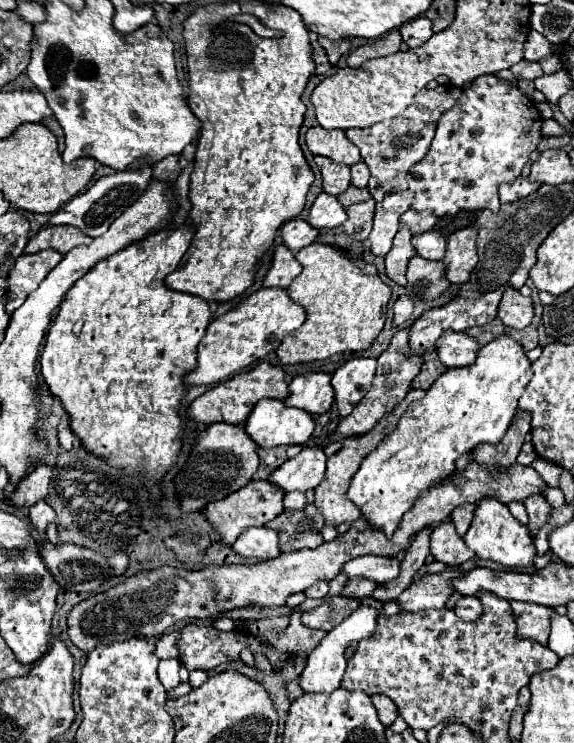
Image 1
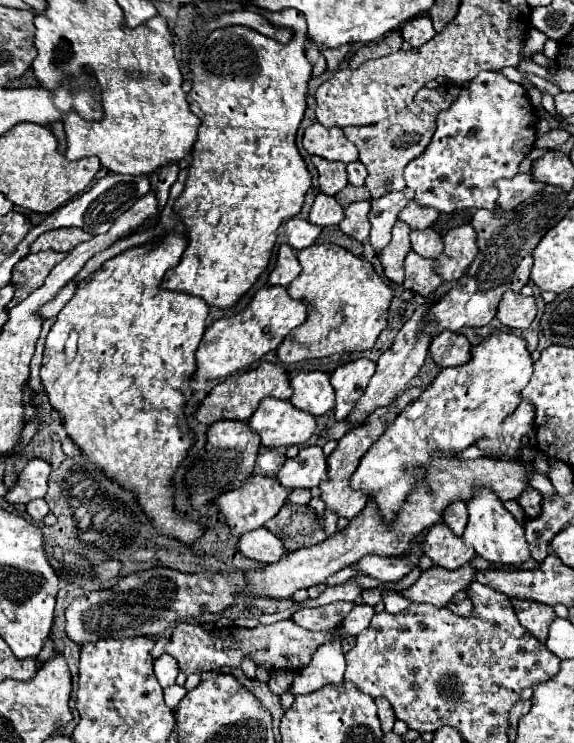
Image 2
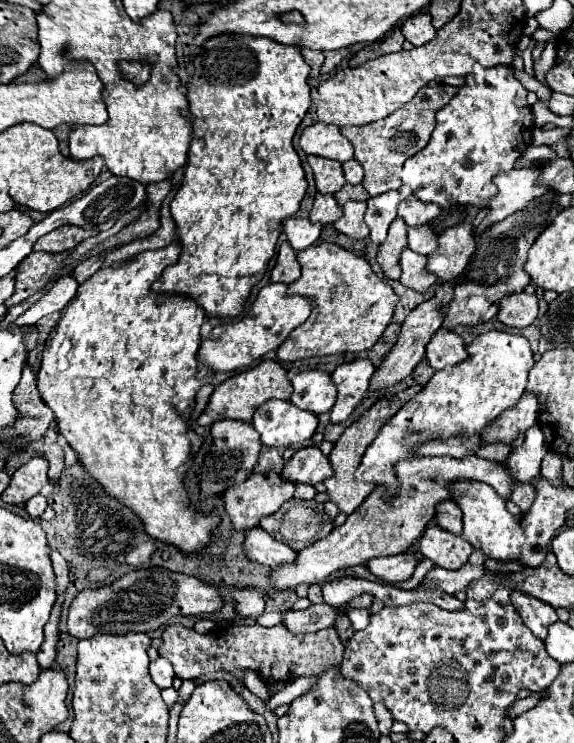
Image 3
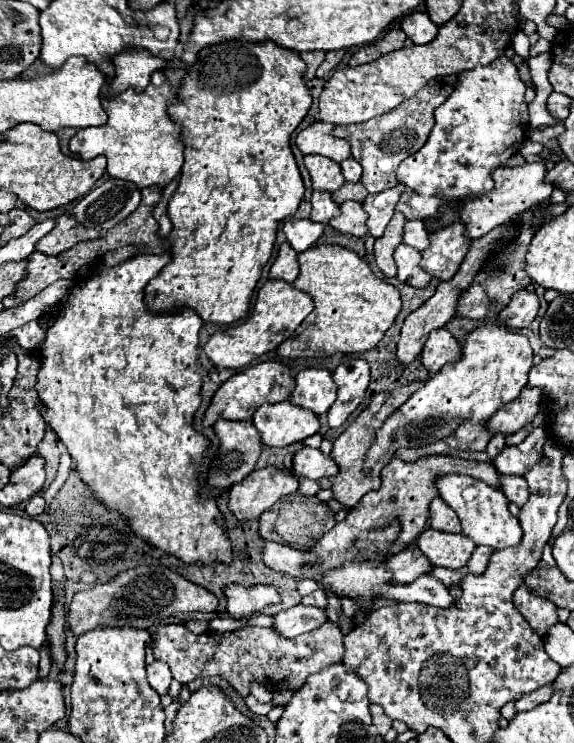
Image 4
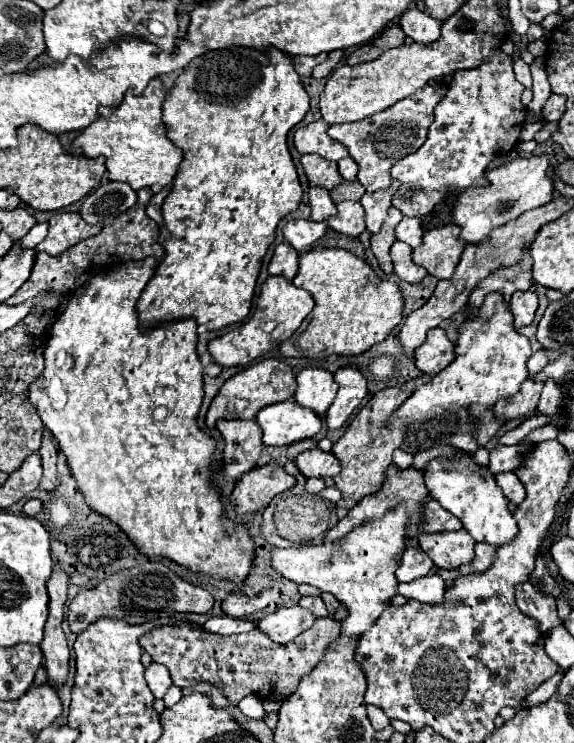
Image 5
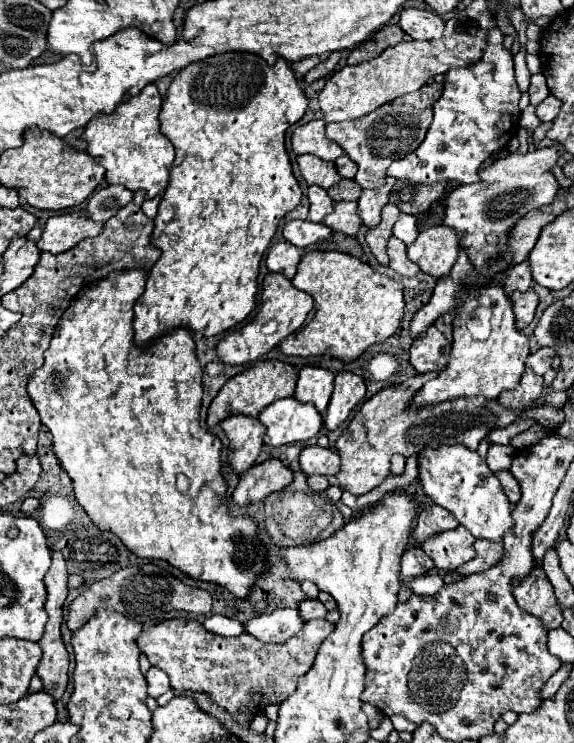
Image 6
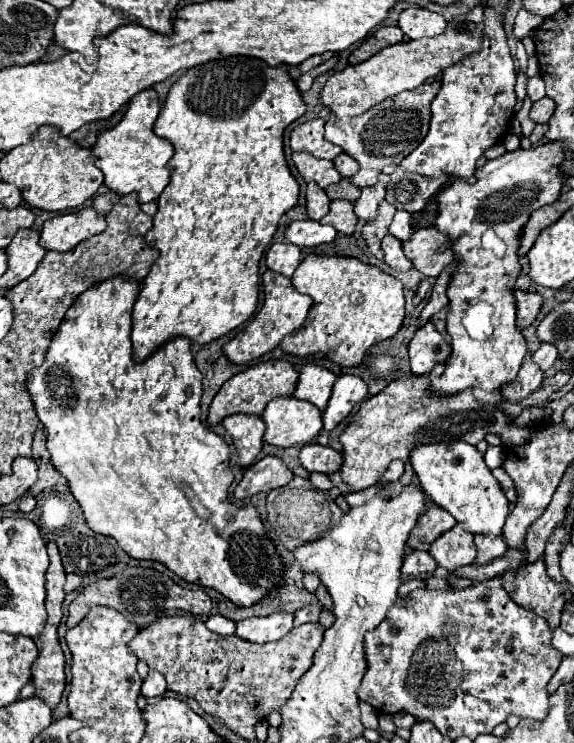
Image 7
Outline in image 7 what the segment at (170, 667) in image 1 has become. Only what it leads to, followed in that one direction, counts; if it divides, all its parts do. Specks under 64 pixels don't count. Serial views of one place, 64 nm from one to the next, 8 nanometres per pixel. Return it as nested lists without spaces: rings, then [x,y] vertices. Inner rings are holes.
[[[150,670],[146,680],[142,682],[142,696],[144,698],[154,698],[154,696],[162,696],[166,692],[166,680],[160,676],[160,672]]]

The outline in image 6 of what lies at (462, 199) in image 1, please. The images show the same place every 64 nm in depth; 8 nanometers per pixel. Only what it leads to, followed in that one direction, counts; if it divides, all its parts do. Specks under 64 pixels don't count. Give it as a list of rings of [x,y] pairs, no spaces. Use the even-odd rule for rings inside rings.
[[[500,28],[488,32],[488,46],[482,58],[466,68],[452,68],[444,76],[442,96],[434,102],[434,120],[424,142],[402,160],[388,168],[388,176],[406,178],[420,184],[446,180],[454,184],[474,184],[478,170],[486,158],[506,148],[512,132],[518,130],[518,84],[514,80],[514,62],[510,50],[504,48]]]

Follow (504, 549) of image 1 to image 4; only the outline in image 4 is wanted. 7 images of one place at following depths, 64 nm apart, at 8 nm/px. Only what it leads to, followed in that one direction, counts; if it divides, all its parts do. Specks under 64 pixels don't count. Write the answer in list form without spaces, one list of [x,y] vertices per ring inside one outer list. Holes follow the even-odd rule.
[[[446,474],[446,476],[438,476],[434,482],[440,498],[458,514],[460,522],[462,522],[462,534],[466,534],[474,544],[486,544],[494,550],[502,550],[508,546],[516,546],[522,540],[522,528],[518,524],[518,518],[514,518],[508,512],[508,500],[506,496],[478,480],[472,476],[464,476],[464,474]]]

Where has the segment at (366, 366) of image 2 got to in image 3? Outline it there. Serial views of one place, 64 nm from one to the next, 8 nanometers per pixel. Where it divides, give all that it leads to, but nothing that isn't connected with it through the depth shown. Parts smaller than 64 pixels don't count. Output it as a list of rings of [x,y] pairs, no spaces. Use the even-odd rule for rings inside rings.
[[[362,358],[340,364],[334,370],[332,382],[338,388],[338,400],[336,400],[334,408],[330,410],[330,422],[332,424],[344,422],[352,414],[352,410],[362,402],[372,374],[374,374],[372,362],[362,360]]]

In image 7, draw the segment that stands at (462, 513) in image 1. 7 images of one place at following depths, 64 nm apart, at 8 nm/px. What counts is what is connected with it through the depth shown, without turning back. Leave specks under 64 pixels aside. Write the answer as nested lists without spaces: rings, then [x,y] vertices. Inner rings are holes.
[[[436,504],[428,506],[408,536],[410,550],[428,550],[430,544],[438,536],[448,532],[454,524],[456,524],[456,520],[448,512],[444,512],[440,506],[436,506]]]

